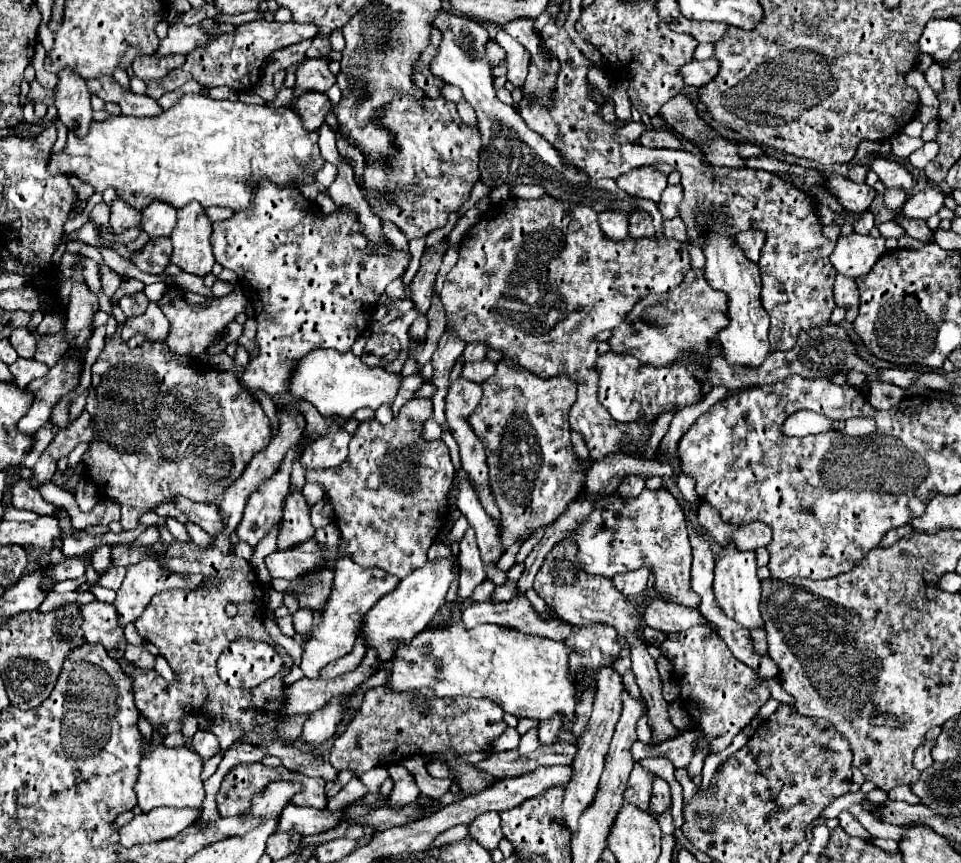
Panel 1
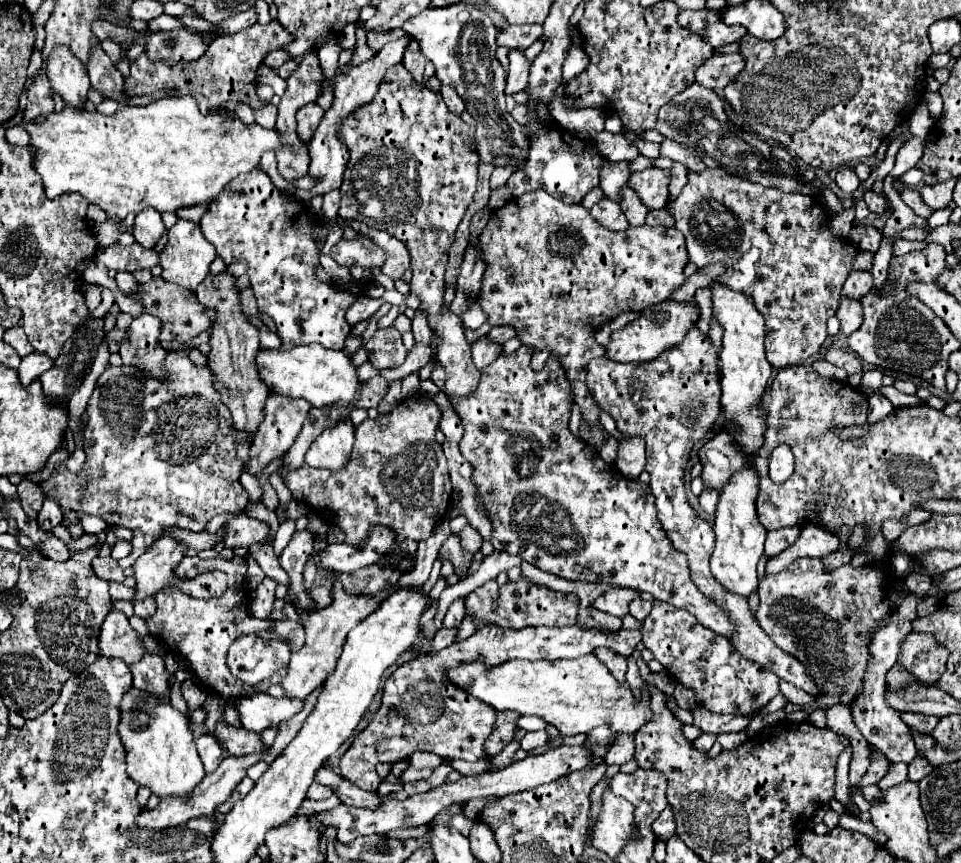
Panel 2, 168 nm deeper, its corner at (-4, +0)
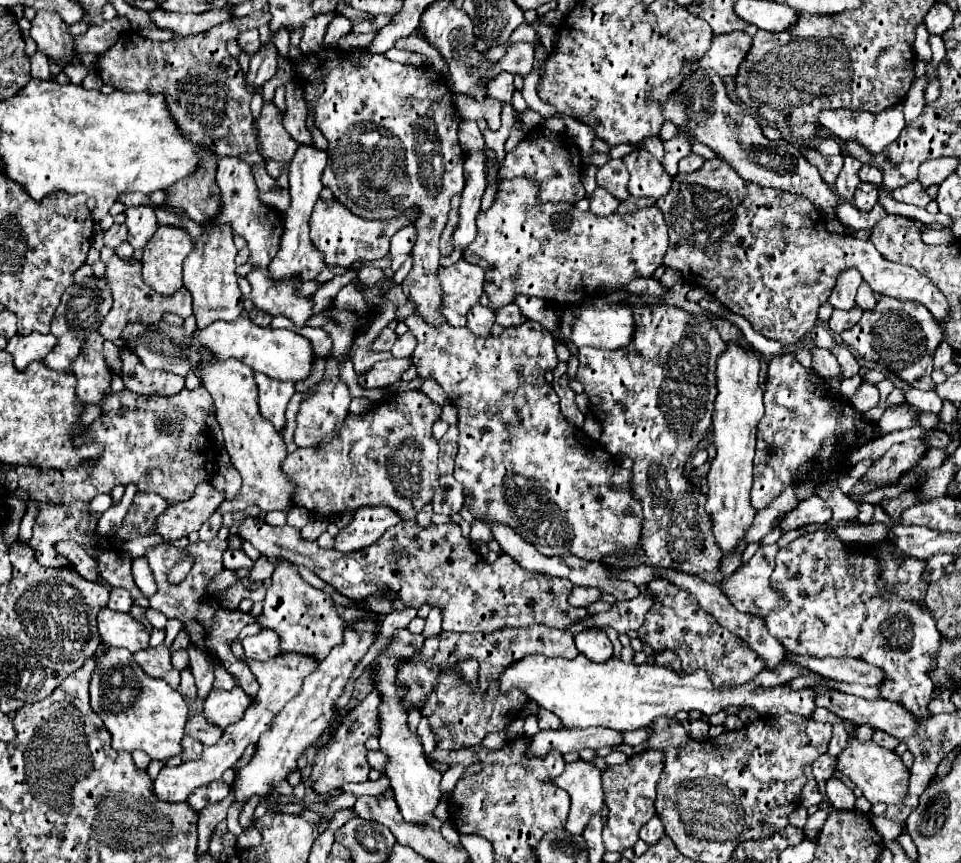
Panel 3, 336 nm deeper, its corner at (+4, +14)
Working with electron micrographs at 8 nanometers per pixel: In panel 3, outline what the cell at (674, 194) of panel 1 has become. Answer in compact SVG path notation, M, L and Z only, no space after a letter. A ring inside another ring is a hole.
M680 127L680 135L676 139L664 141L664 161L662 161L662 165L672 177L678 173L678 161L690 153L690 143L688 143L690 139L692 139L690 133L684 127Z

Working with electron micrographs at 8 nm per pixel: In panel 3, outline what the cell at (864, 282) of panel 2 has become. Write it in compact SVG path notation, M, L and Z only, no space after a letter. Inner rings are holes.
M846 269L838 279L836 279L836 285L832 289L832 295L828 299L828 303L836 309L852 309L856 303L854 303L854 297L856 297L856 289L860 287L862 283L862 275L858 273L858 269Z

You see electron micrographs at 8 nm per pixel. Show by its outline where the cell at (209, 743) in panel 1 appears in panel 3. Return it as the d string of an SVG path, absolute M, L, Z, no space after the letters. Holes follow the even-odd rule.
M186 735L182 739L182 753L178 757L174 757L174 761L166 761L166 765L180 765L186 761L196 761L198 757L202 757L202 749L204 749L204 745L198 739Z

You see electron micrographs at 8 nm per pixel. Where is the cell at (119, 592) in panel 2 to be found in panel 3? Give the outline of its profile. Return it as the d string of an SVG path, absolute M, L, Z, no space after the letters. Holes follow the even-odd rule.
M114 587L110 591L110 601L108 601L108 607L114 609L114 611L128 611L132 605L132 597L126 589L122 587Z

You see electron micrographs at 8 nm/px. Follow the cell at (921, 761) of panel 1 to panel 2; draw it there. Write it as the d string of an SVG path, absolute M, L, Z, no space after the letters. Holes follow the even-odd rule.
M916 757L910 765L908 765L908 777L918 781L918 779L924 779L928 773L932 771L932 767L928 765L928 761L924 757Z

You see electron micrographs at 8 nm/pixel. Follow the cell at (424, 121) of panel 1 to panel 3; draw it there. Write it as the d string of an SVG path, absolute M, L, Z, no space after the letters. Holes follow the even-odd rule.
M324 49L308 55L300 65L300 83L304 87L306 103L314 103L316 117L314 125L328 139L330 161L324 169L322 183L334 197L346 205L354 215L362 219L392 219L406 213L410 207L418 207L418 217L412 221L416 227L416 245L412 249L412 269L402 281L404 295L414 305L416 315L428 325L438 327L446 323L442 315L442 285L438 279L440 271L440 249L438 239L448 221L450 199L464 189L464 153L458 143L460 115L452 105L452 91L430 67L412 67L394 63L384 55L366 57L358 69L338 57L340 49Z

